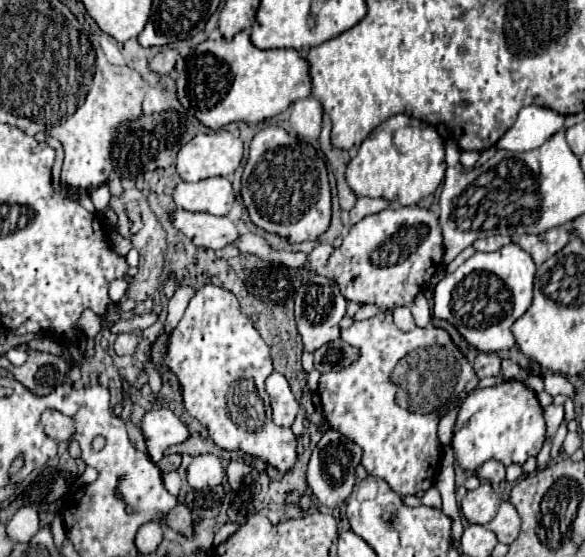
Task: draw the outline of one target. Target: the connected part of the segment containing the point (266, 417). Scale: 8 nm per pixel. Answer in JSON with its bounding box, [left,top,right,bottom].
[165,285,297,473]

